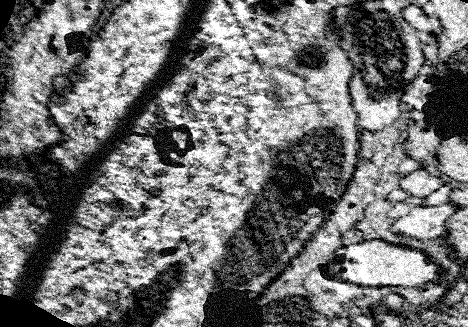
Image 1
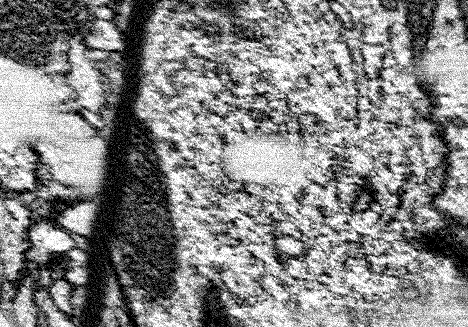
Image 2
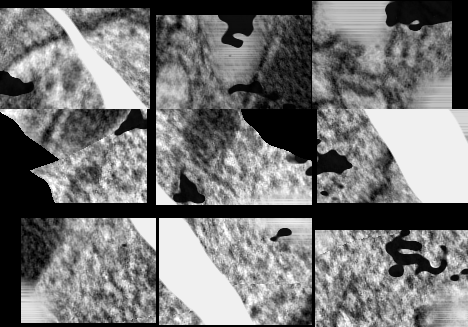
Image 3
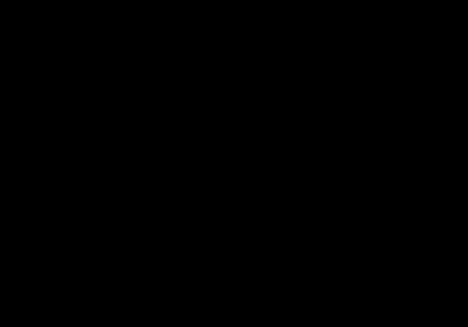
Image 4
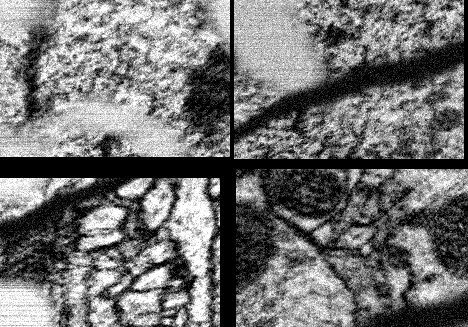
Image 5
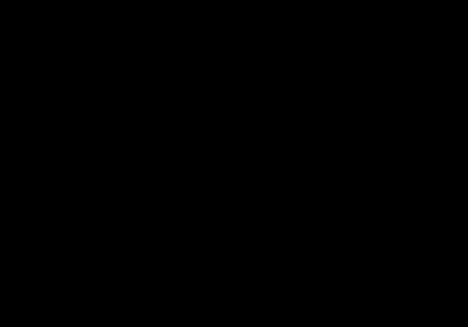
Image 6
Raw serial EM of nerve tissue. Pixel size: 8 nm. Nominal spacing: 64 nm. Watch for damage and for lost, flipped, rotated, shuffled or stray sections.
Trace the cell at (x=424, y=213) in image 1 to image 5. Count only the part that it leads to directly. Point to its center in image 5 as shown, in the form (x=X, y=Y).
(x=156, y=208)

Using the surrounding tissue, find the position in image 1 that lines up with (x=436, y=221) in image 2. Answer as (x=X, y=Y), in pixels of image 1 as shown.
(x=44, y=153)

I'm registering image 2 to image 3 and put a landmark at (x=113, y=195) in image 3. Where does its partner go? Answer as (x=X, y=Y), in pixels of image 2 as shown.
(x=254, y=313)

